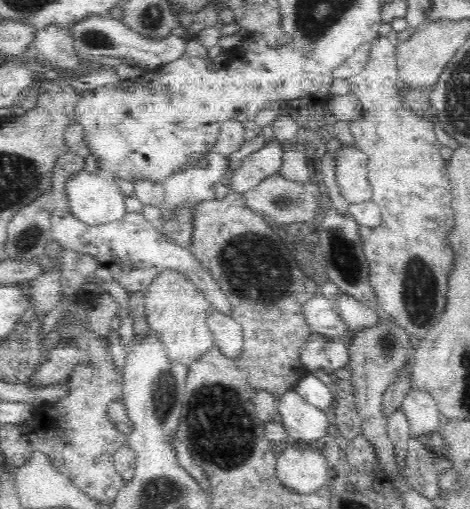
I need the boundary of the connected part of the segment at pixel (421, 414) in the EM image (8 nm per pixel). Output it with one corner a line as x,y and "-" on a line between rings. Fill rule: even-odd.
410,389
401,403
401,411
408,418
411,439
436,433
442,426
438,406
429,391

